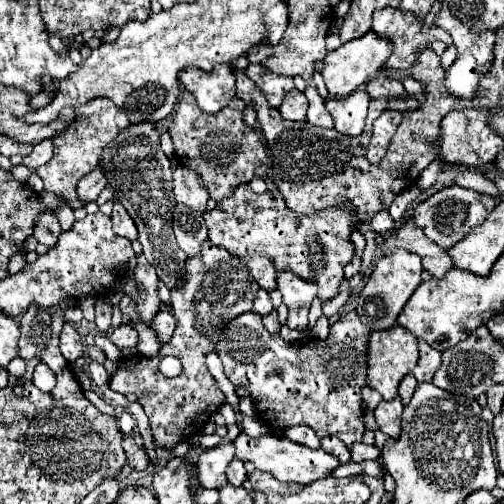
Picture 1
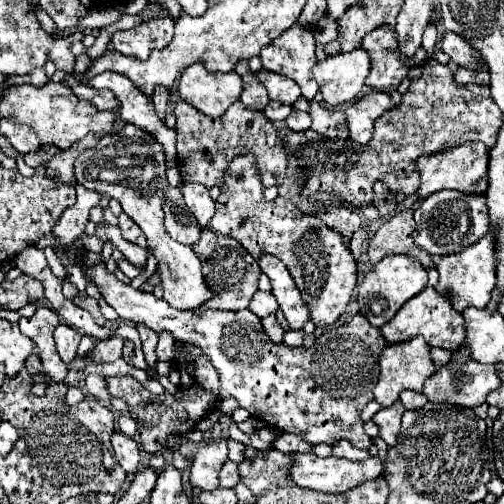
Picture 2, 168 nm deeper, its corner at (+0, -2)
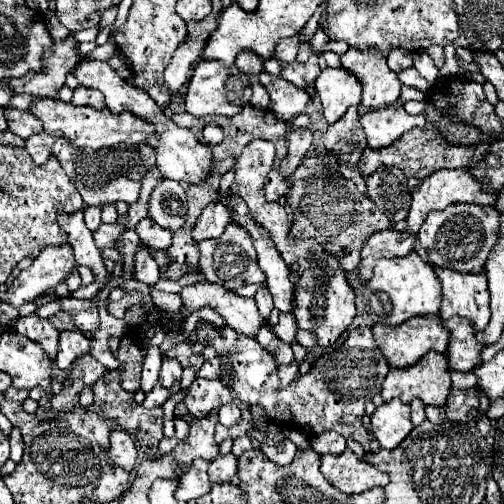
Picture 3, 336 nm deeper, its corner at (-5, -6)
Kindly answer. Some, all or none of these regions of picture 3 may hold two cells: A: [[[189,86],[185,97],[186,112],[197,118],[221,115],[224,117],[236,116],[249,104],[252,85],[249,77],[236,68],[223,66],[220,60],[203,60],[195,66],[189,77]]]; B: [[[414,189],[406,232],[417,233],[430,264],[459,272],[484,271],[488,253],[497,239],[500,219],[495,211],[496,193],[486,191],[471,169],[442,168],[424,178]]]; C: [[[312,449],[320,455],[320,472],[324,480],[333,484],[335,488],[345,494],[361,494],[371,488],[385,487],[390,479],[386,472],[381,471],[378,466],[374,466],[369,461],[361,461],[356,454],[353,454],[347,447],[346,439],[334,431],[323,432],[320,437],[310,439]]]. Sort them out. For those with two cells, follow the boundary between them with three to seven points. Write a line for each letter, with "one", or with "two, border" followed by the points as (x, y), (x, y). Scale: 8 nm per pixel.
A: one
B: two, border (494, 207), (490, 204), (450, 203), (440, 210), (432, 210), (423, 220), (417, 233)
C: two, border (347, 448), (338, 454), (326, 453), (320, 455)

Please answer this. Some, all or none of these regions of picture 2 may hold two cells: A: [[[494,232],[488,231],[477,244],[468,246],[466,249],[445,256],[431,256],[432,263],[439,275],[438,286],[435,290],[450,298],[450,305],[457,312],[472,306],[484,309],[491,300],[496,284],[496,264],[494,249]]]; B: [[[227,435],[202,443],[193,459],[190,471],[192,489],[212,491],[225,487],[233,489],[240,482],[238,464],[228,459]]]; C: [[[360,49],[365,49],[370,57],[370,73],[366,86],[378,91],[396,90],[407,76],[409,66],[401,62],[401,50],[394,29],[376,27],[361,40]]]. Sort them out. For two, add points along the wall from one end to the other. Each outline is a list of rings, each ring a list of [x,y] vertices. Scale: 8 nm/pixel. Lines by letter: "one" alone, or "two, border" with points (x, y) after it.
A: one
B: two, border (228, 459), (221, 466), (218, 473), (220, 486)
C: one

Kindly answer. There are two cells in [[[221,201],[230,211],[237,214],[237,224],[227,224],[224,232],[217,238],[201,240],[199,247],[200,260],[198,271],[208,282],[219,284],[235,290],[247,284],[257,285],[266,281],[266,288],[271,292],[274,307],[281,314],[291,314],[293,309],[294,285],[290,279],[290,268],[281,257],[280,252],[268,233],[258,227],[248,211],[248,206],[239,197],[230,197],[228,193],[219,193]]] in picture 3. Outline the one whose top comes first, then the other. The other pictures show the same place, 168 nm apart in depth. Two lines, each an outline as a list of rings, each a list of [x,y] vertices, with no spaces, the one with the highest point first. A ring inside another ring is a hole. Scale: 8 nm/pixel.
[[[219,193],[218,201],[221,201],[230,211],[237,214],[237,225],[247,230],[251,235],[259,267],[266,277],[266,288],[271,292],[274,307],[281,314],[291,314],[293,309],[294,285],[290,279],[290,268],[281,257],[280,252],[268,233],[258,227],[248,211],[248,206],[239,197],[230,197],[228,193]]]
[[[229,223],[219,237],[201,240],[197,246],[200,253],[198,271],[208,282],[235,290],[247,284],[257,285],[266,281],[251,235],[241,225]]]

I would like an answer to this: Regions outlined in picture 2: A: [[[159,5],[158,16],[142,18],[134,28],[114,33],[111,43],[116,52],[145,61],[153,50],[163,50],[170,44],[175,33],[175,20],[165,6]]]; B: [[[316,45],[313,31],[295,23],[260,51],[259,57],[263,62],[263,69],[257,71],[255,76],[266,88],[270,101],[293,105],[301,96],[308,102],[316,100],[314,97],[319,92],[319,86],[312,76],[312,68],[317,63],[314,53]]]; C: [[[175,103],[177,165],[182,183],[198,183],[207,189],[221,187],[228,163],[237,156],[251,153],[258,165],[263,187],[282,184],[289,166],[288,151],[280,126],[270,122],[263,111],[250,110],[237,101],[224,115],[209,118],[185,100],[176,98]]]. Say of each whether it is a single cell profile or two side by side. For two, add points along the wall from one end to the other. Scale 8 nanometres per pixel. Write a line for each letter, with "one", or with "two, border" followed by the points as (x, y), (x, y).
A: one
B: two, border (263, 69), (265, 68), (289, 77), (297, 85), (301, 95)
C: one

